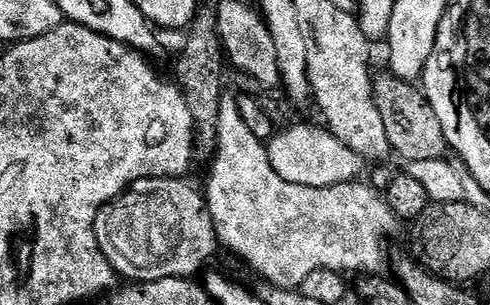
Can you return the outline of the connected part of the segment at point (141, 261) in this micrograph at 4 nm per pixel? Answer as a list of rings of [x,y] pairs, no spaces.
[[[142,178],[134,182],[120,196],[102,205],[96,215],[96,237],[102,254],[114,266],[117,277],[128,282],[149,284],[162,278],[196,278],[209,267],[212,255],[218,249],[216,228],[208,213],[205,193],[200,192],[184,178]]]

